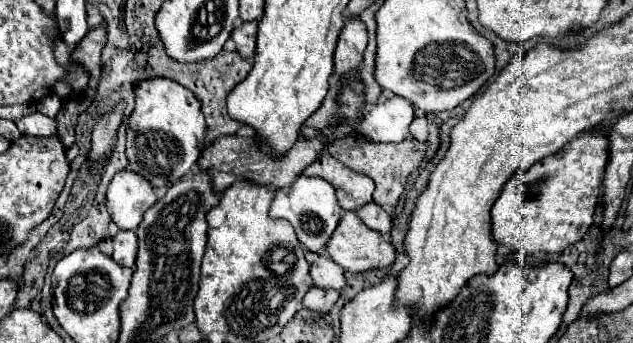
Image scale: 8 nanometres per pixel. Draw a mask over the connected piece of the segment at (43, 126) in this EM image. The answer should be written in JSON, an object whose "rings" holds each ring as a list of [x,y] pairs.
{"rings":[[[30,113],[22,119],[16,121],[18,129],[22,133],[30,133],[30,135],[42,135],[42,137],[50,137],[52,133],[56,133],[56,119],[50,119],[42,113]]]}

